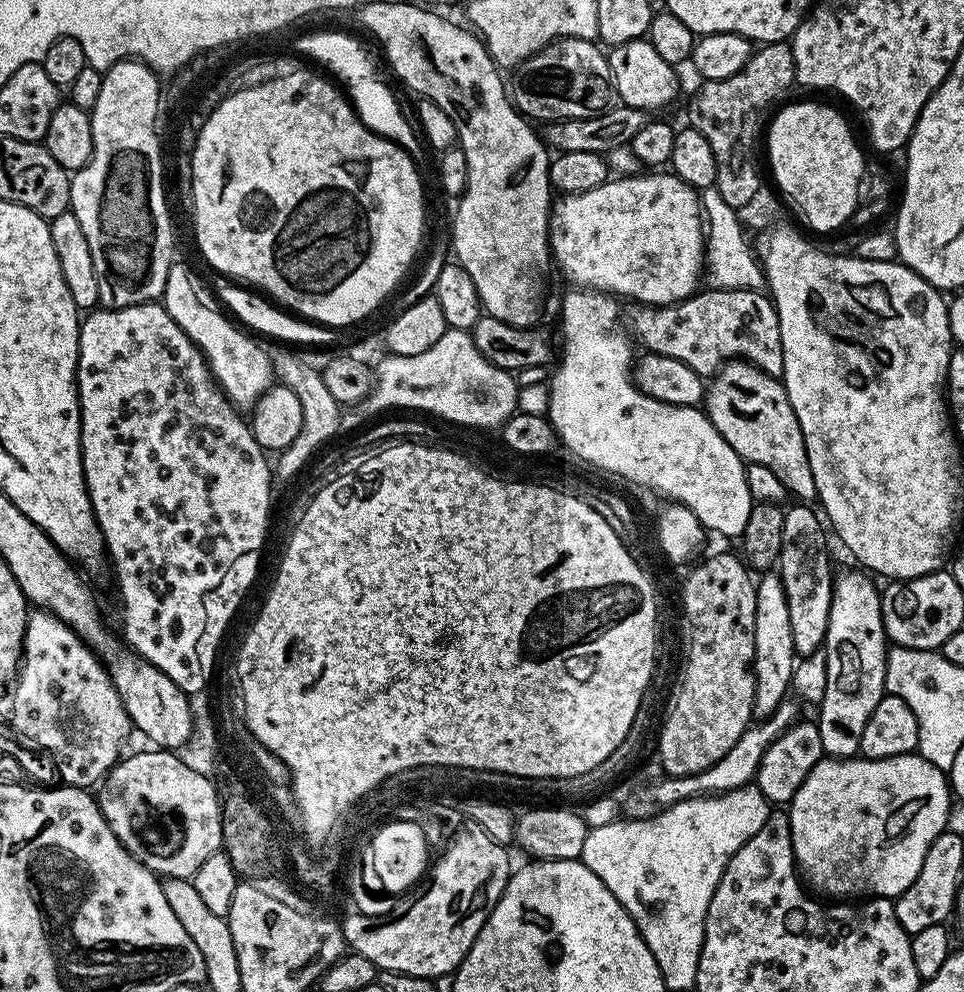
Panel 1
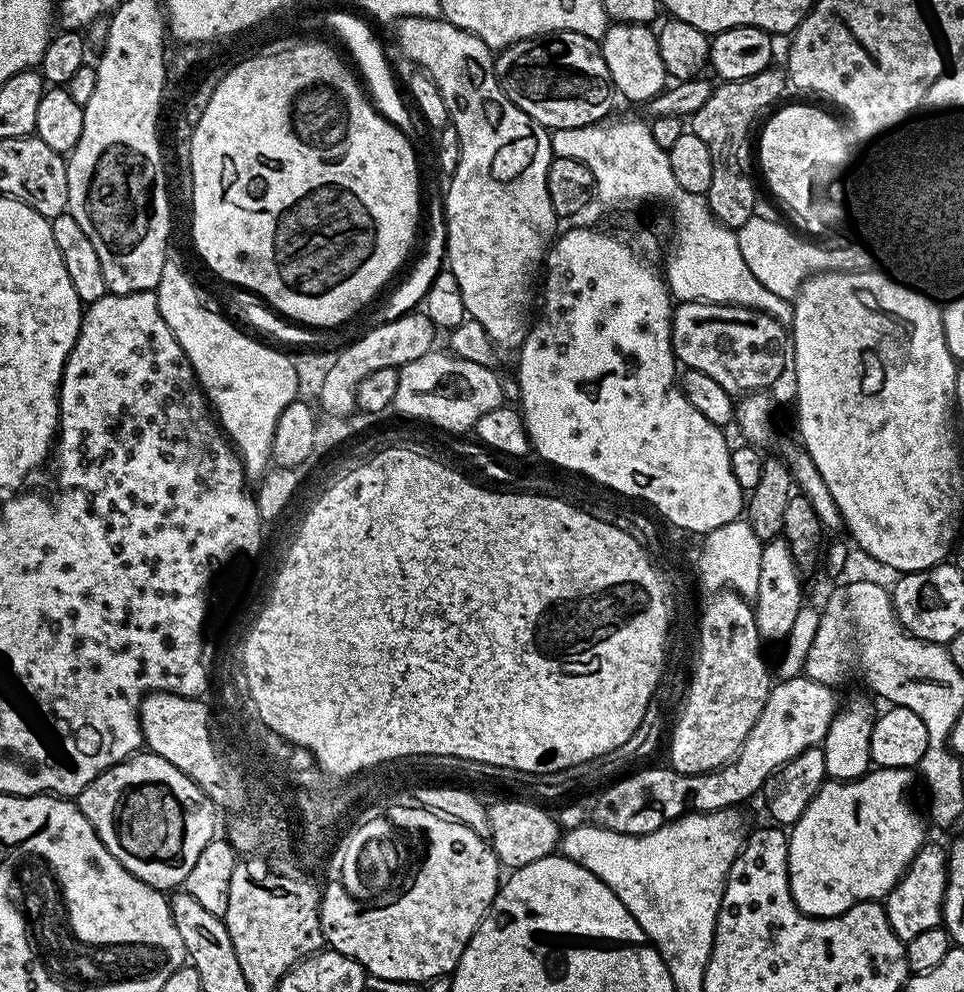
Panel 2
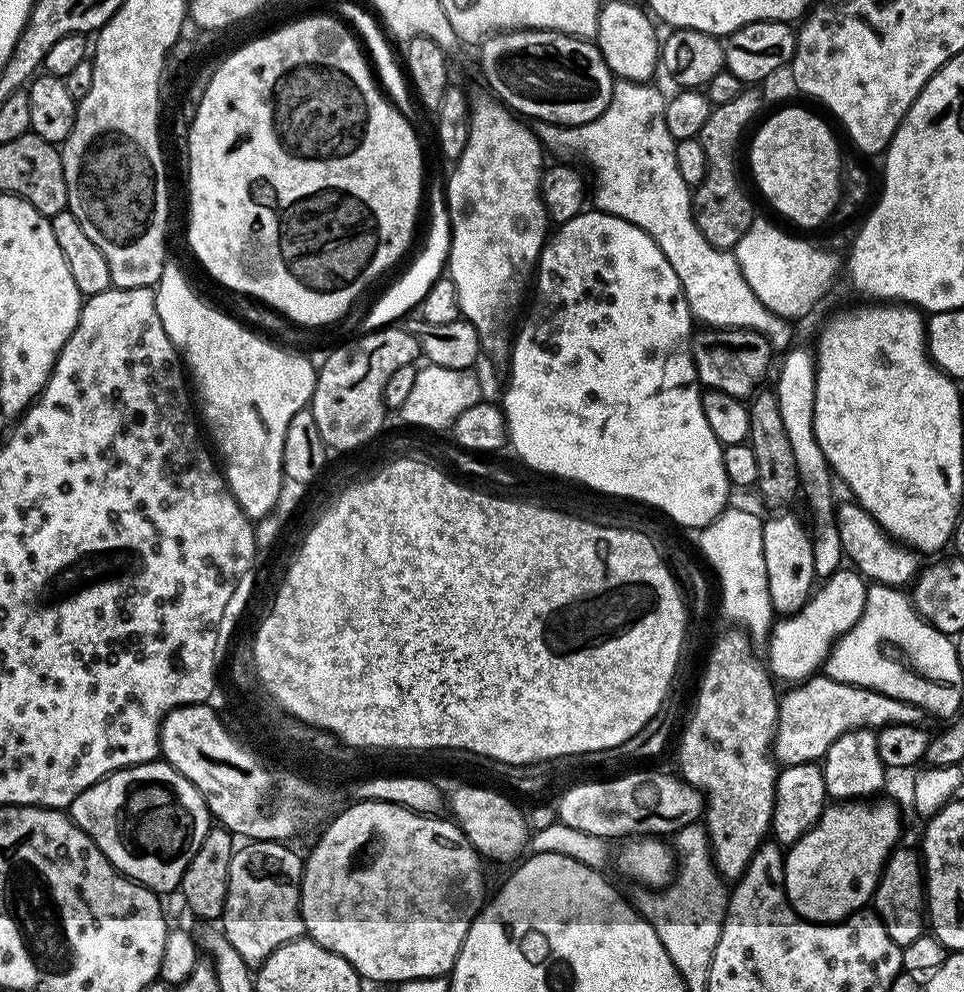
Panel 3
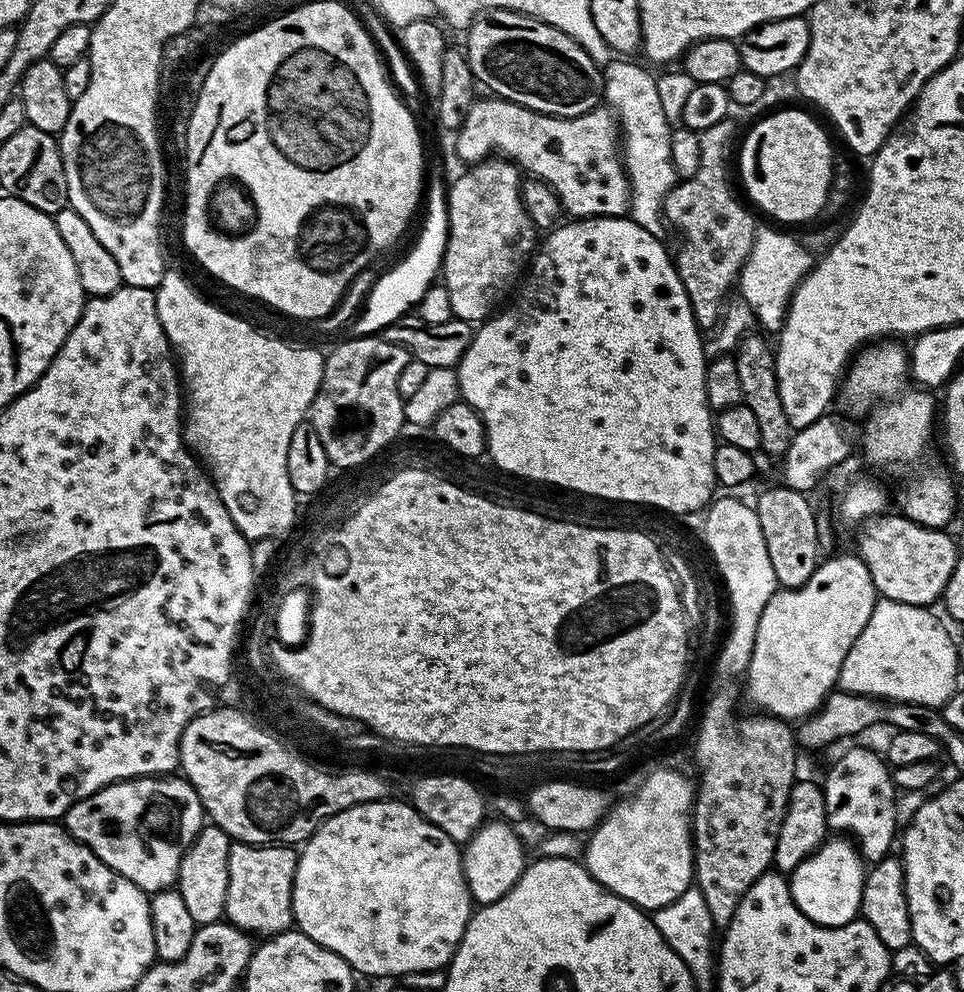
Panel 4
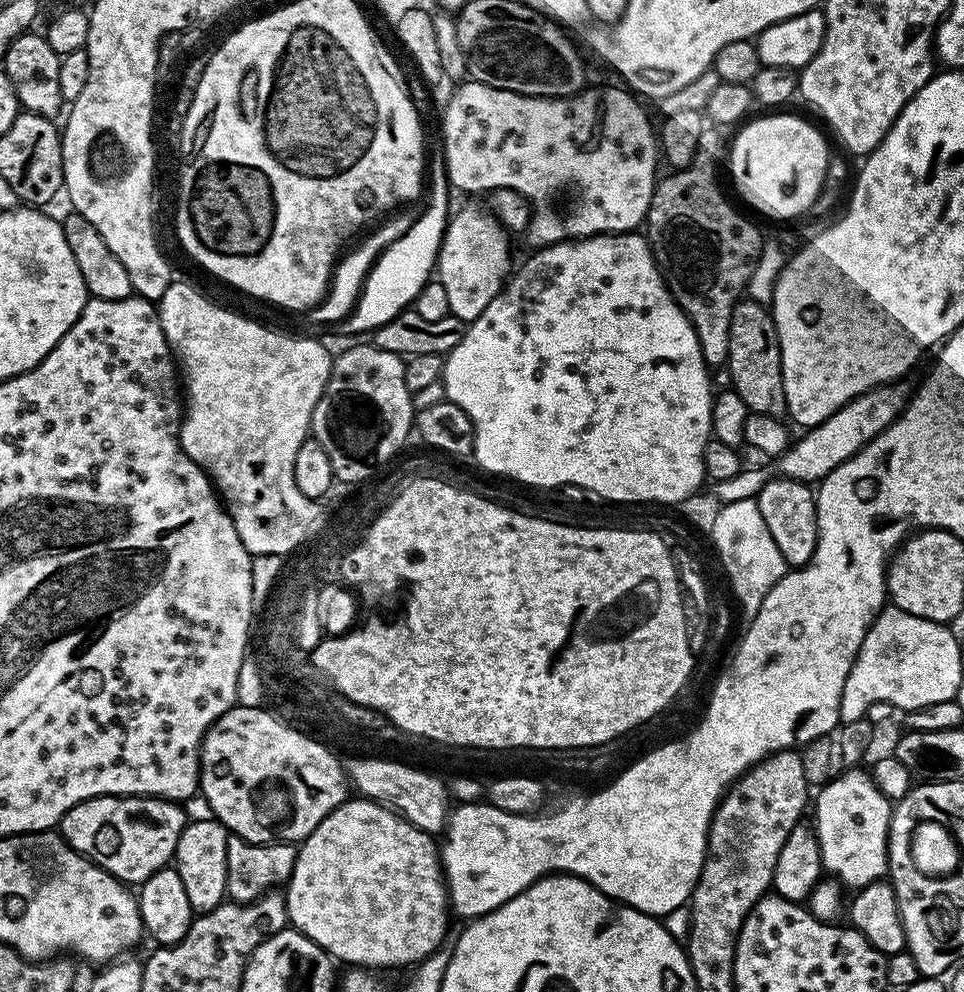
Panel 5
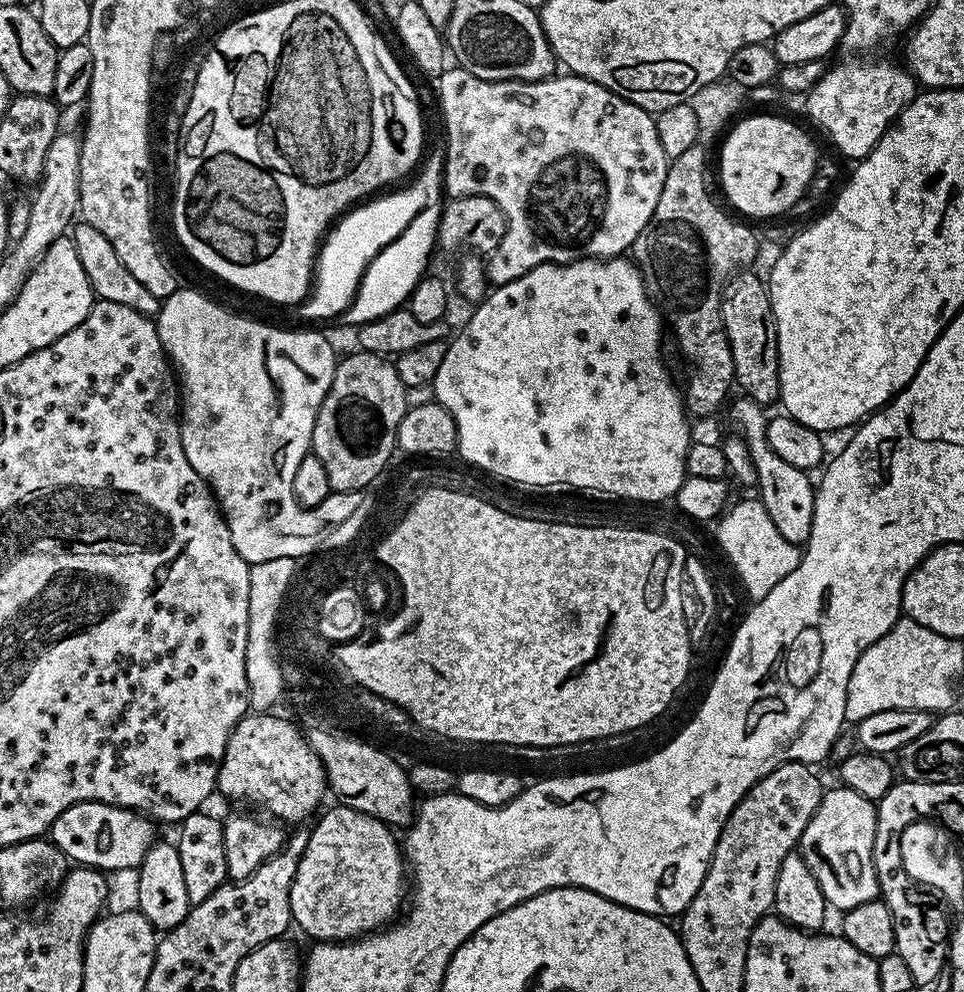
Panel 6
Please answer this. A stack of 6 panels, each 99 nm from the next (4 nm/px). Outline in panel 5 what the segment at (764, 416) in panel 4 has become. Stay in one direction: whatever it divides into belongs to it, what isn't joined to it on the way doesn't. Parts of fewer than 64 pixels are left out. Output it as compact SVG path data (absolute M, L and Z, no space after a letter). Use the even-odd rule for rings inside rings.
M744 298L734 306L730 318L730 350L726 371L732 379L731 391L746 402L749 413L766 414L775 420L784 420L788 416L778 330L771 311L758 301Z

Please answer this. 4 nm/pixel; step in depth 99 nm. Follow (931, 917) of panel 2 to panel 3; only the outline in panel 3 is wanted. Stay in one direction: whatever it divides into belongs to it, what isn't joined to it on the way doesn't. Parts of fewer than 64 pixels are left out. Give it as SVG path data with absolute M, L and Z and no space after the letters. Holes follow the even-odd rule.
M897 846L889 854L876 893L870 901L882 926L886 926L886 934L890 934L901 949L910 946L910 942L915 942L926 932L926 885L922 857L915 847L904 847Z

